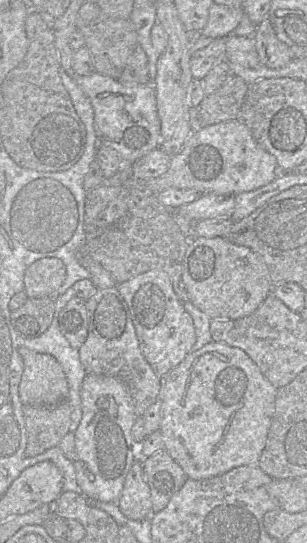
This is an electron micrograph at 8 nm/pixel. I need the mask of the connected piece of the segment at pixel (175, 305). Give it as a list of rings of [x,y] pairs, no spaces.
[[[150,270],[117,286],[130,311],[140,350],[155,373],[162,377],[192,352],[196,341],[192,317],[176,296],[171,279],[164,271]]]

